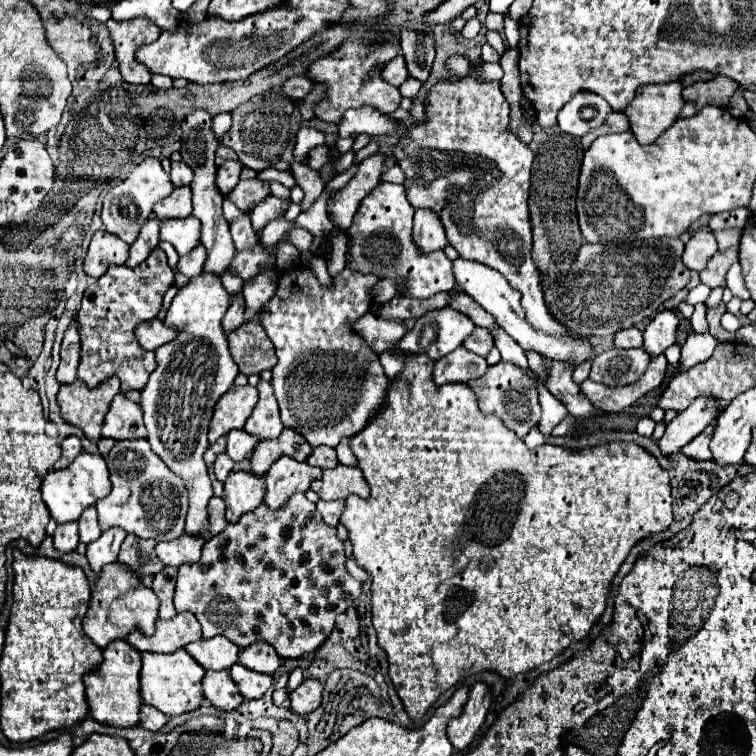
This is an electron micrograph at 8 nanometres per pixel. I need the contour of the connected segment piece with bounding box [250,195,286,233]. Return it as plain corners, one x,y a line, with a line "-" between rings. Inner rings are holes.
274,195
266,197
258,207
254,207
250,211
250,219
252,219
252,225
254,225
254,231
258,233
266,223
274,221
274,219
280,219
282,215
286,213
286,203

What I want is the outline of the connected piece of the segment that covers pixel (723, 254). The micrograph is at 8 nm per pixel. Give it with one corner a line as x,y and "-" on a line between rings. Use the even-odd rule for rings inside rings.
730,247
726,251
718,251
704,271
700,271
700,281
708,287
718,287
726,283
726,271
738,261
738,249

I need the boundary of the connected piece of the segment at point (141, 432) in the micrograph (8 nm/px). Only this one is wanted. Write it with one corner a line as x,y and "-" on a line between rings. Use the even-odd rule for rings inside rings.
118,393
110,405
108,415
106,415
102,435
112,437
116,441
146,437
146,427
142,423
140,405

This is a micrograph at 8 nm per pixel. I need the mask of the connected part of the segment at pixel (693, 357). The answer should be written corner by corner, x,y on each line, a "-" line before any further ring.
690,333
686,343
682,345
682,357
678,363
678,371
688,371
698,363
708,361
712,357
712,351
716,345
718,345
718,341
710,333
704,333
704,335

